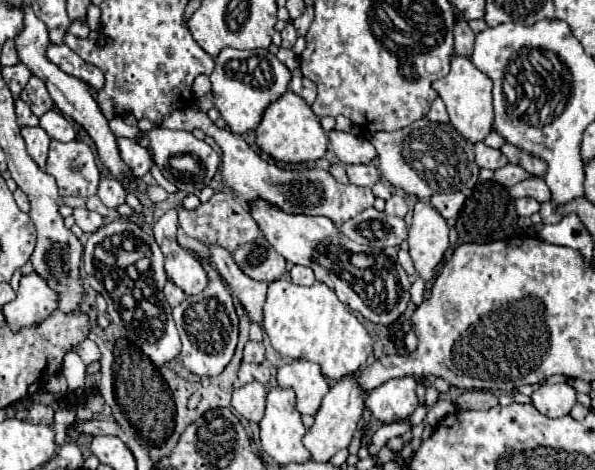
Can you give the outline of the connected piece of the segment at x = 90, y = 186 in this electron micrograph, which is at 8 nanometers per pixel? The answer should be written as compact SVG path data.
M51 141L45 171L55 177L61 195L95 195L101 179L93 151L81 141Z

